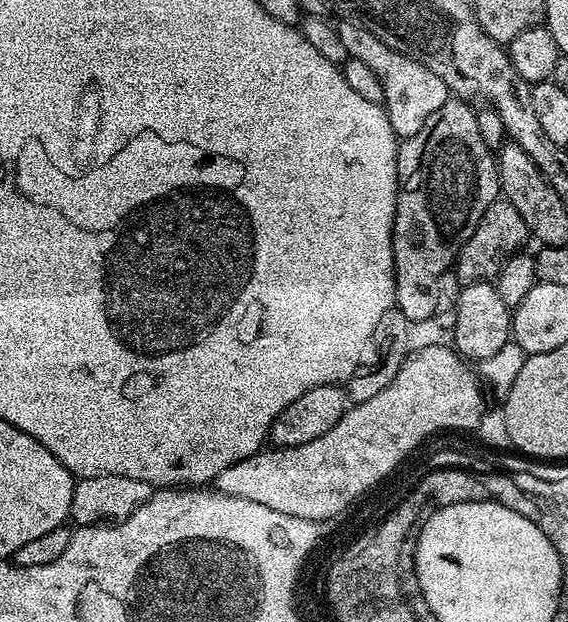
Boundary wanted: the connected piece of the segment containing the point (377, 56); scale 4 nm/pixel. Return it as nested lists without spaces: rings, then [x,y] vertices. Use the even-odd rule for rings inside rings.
[[[355,20],[338,23],[337,29],[341,36],[341,41],[345,43],[348,55],[364,64],[369,64],[373,72],[377,72],[377,80],[381,80],[383,89],[383,106],[389,116],[389,124],[395,129],[396,135],[400,139],[411,138],[417,132],[421,132],[421,124],[441,104],[445,104],[449,97],[447,86],[429,68],[425,68],[419,62],[414,62],[409,56],[389,48],[380,38],[373,36],[365,27]]]

